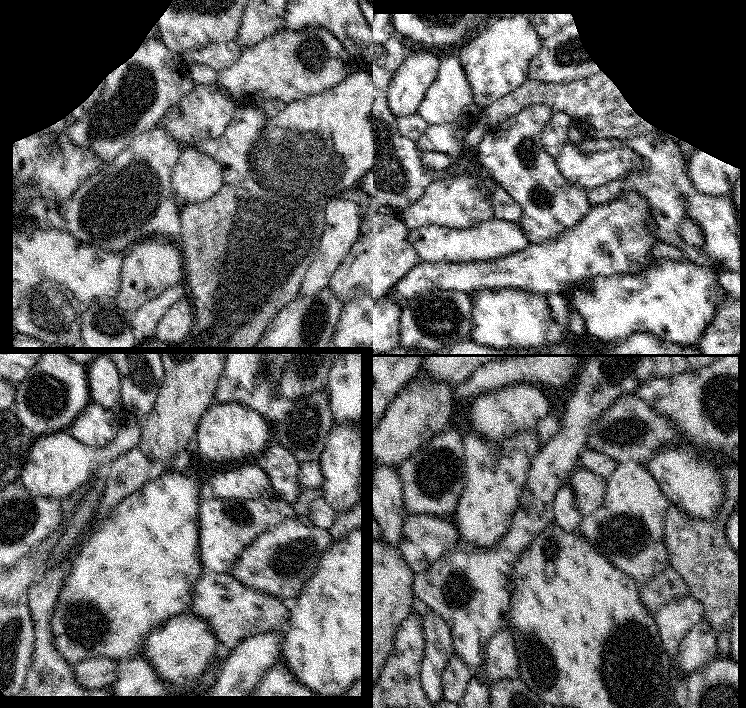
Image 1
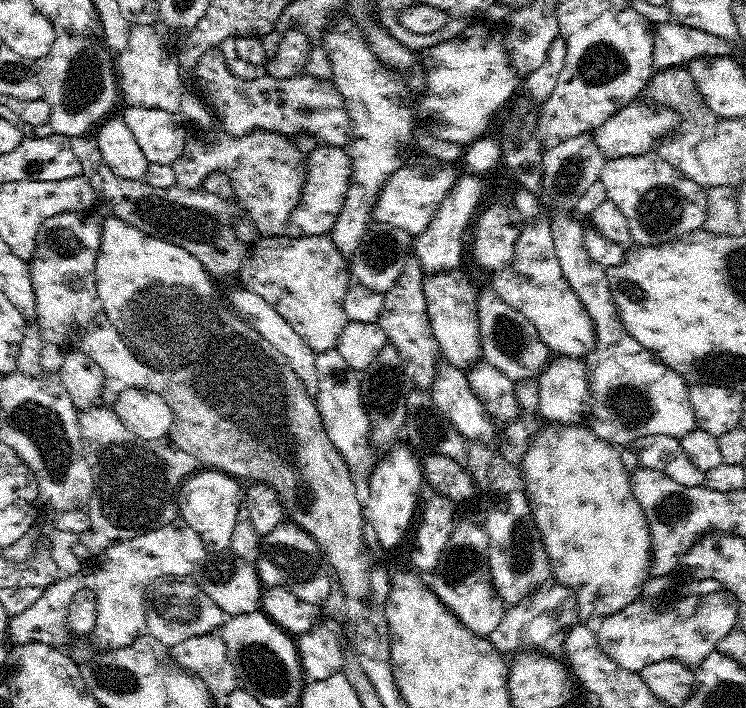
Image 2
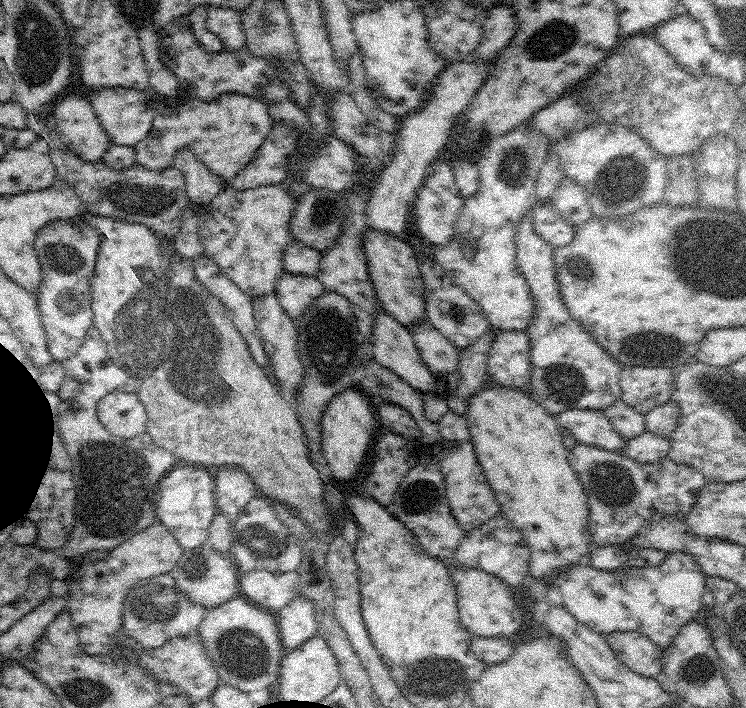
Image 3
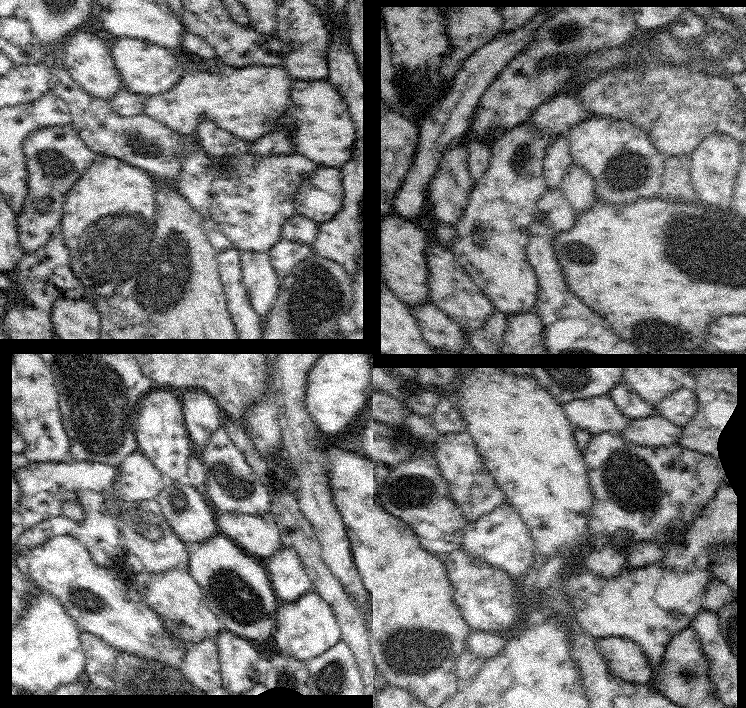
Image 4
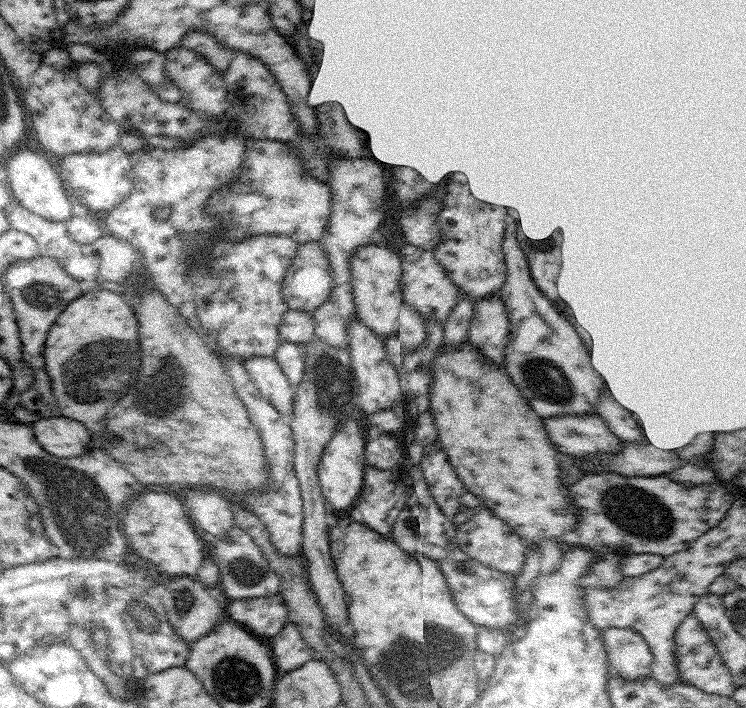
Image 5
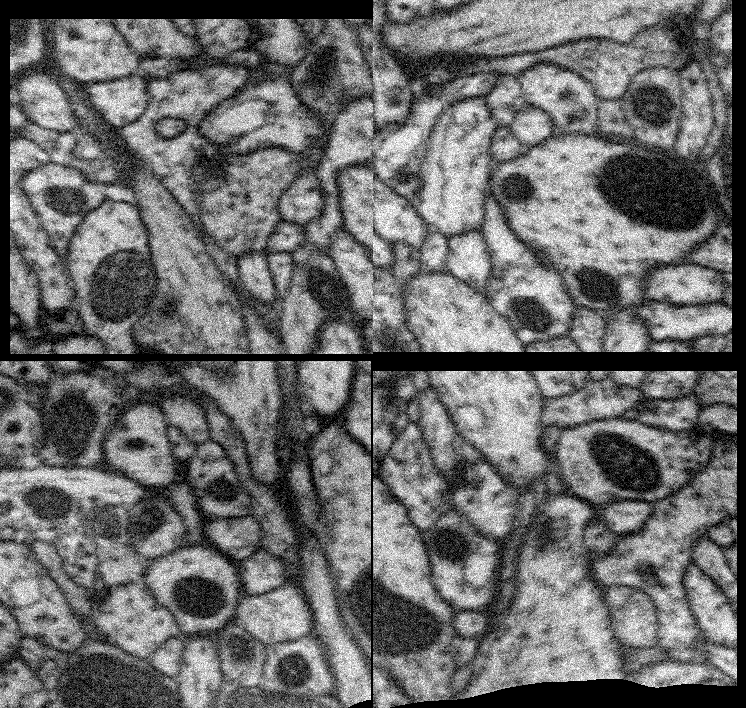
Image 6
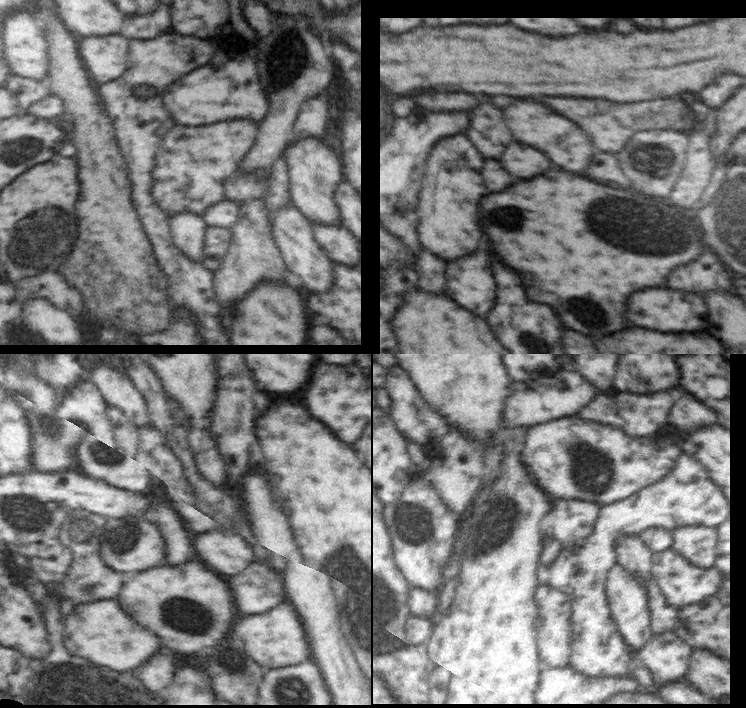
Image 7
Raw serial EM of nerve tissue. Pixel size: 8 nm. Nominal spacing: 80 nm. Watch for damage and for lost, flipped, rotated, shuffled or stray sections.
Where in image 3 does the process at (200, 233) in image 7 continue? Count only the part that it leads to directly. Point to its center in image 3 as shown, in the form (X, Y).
(278, 330)

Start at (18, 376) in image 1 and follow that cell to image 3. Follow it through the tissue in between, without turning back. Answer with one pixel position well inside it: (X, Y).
(182, 662)

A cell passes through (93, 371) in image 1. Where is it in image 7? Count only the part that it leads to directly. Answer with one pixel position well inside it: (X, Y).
(226, 551)

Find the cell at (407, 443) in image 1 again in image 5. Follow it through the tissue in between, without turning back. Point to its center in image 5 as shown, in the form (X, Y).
(376, 275)

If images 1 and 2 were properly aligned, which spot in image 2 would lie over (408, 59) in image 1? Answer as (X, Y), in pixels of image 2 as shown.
(105, 145)

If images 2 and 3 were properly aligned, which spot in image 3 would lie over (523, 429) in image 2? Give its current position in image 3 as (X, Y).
(474, 395)

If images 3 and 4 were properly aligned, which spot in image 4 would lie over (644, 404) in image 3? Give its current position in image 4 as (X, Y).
(656, 390)

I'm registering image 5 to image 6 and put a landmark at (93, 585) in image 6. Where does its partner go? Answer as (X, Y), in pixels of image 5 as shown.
(132, 679)

